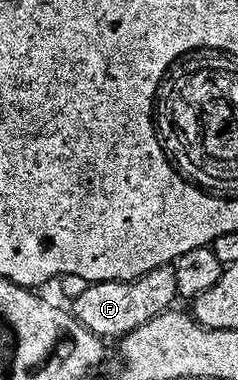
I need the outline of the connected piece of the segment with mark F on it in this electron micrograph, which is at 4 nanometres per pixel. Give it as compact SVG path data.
M162 264L135 280L96 280L88 283L82 294L73 297L73 315L97 337L122 338L137 326L168 311L178 296L175 269L171 264Z

